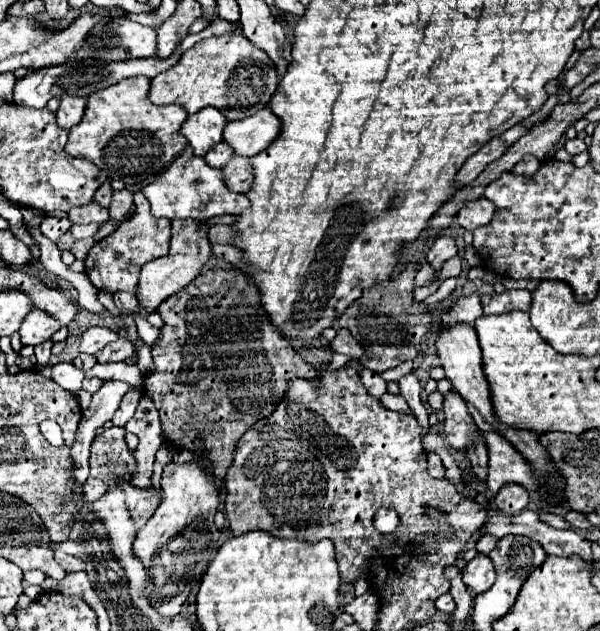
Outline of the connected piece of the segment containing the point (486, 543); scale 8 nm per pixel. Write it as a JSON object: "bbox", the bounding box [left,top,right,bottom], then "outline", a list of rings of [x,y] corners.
{"bbox":[476,535,496,553],"outline":[[[482,535],[478,541],[476,541],[476,549],[480,551],[480,553],[490,553],[494,547],[496,547],[496,537],[492,537],[492,535]]]}

